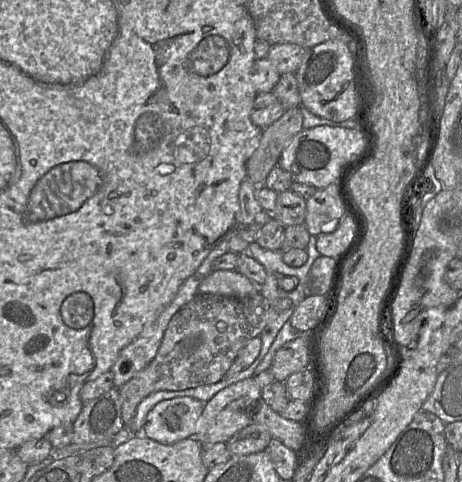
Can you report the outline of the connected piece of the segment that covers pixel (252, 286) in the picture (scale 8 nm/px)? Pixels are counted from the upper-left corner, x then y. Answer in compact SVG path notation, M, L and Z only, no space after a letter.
M212 270L198 287L198 293L228 297L246 297L257 292L258 285L237 270Z

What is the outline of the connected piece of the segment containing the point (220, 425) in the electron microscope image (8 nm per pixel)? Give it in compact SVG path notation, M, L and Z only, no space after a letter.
M254 377L233 383L218 393L203 405L203 411L198 419L195 438L203 446L218 442L226 443L235 433L252 424L252 409L255 403L263 397L263 390L256 384Z

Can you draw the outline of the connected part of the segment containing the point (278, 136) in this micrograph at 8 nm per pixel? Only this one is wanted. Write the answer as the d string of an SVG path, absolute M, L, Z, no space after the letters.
M301 107L286 109L283 115L263 129L260 144L247 162L247 178L256 186L264 186L270 171L292 138L303 130Z

